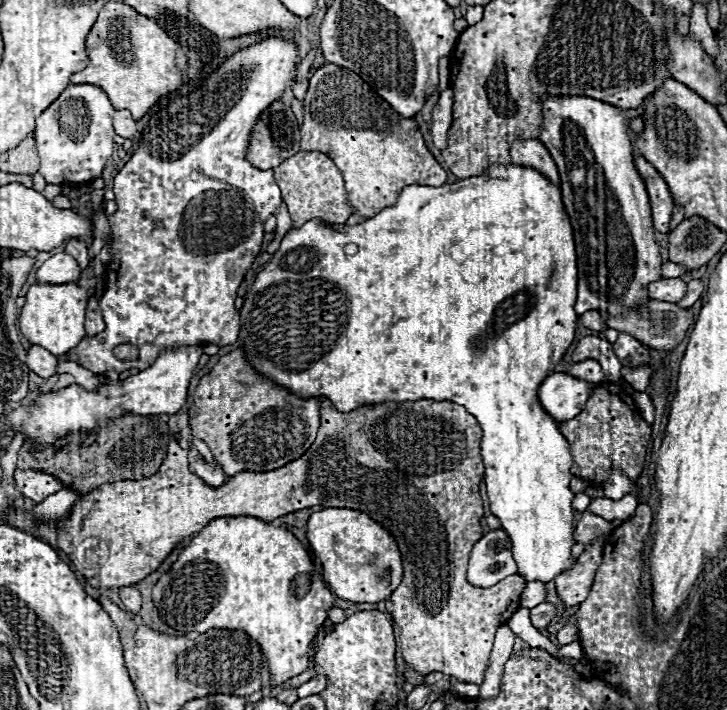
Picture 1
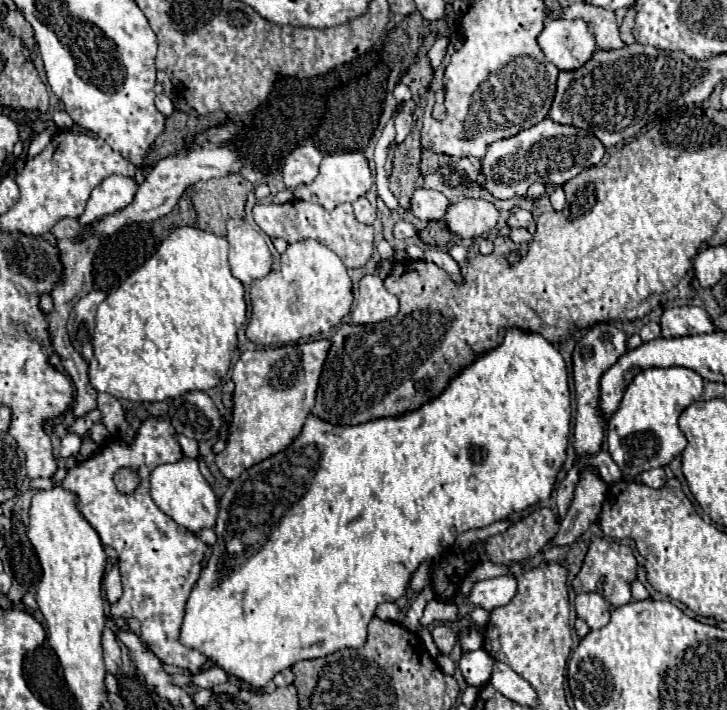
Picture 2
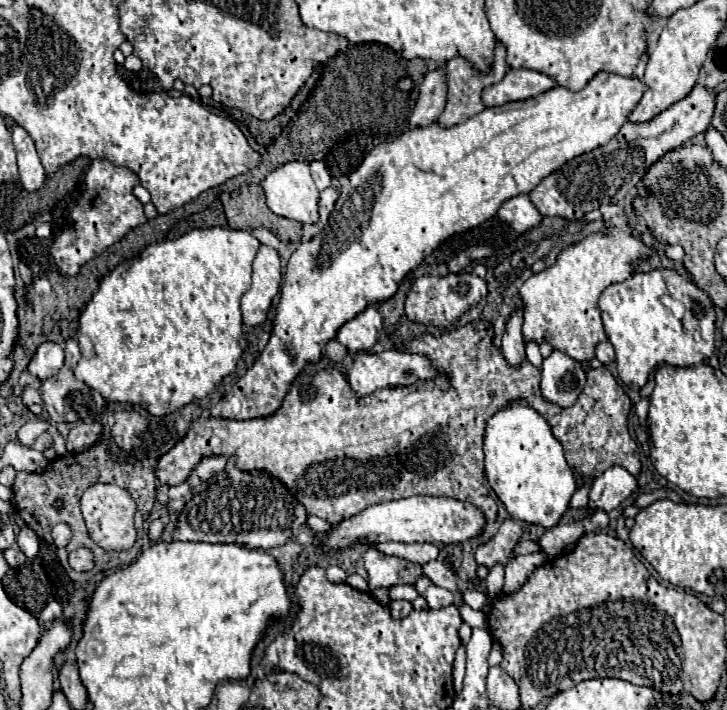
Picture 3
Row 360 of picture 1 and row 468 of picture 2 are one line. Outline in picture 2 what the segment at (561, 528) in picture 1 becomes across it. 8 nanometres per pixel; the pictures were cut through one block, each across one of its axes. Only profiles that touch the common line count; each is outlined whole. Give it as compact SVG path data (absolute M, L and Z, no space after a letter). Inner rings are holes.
M516 328L506 332L504 342L496 350L486 352L468 368L464 368L464 372L452 380L442 396L424 404L424 408L416 412L408 412L408 416L380 418L358 426L332 426L318 420L316 416L308 416L300 436L284 452L270 456L242 472L238 480L230 482L228 490L220 498L220 510L214 528L218 540L186 602L184 622L180 628L180 644L198 650L228 674L234 674L256 688L264 688L274 678L274 674L290 668L300 660L322 658L342 648L360 648L366 640L366 626L374 618L376 606L382 602L398 600L406 592L412 572L422 562L432 562L442 556L454 544L458 534L472 528L490 526L550 496L556 474L566 460L568 430L570 390L562 354L540 334L522 332Z

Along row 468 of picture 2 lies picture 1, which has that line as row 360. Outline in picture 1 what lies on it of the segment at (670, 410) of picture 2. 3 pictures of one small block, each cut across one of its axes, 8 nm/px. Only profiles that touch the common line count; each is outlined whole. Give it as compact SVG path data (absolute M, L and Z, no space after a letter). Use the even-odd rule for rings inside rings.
M620 332L618 340L614 342L614 352L624 366L640 366L650 362L646 346L626 332Z

